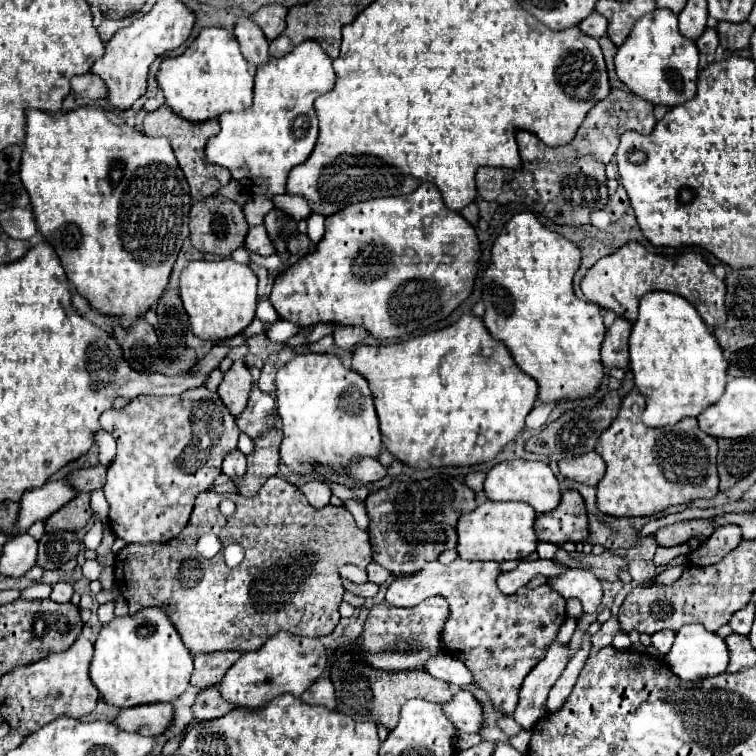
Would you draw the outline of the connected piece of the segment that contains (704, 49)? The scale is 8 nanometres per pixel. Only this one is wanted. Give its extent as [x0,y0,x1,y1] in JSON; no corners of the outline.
[696,28,718,62]

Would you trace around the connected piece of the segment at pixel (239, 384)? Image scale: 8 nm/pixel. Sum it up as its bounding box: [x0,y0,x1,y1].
[218,362,254,416]

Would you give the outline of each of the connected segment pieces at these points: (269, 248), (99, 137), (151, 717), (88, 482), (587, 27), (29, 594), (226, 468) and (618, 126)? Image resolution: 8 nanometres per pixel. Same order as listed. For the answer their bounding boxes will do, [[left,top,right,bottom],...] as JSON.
[[244,224,276,256],[20,106,190,328],[116,704,174,736],[68,466,106,492],[580,12,608,38],[22,584,52,600],[222,449,247,478],[476,90,656,226]]

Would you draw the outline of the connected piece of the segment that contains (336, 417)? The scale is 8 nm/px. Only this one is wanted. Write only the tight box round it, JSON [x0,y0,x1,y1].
[274,356,382,474]

